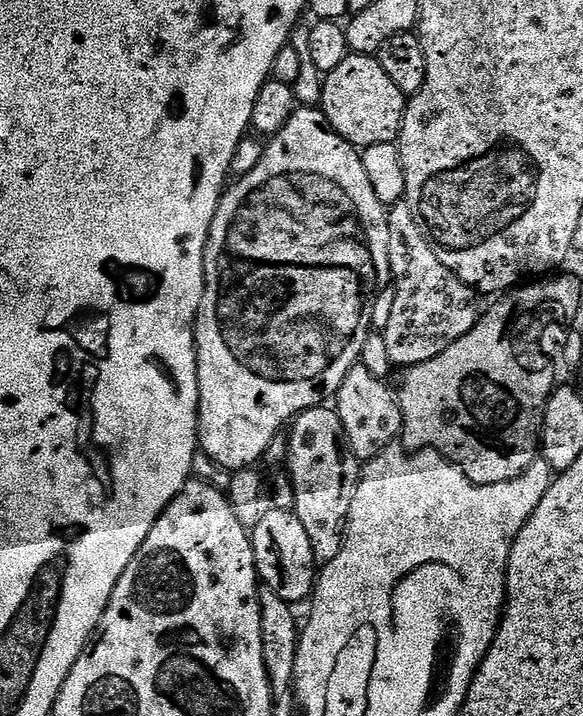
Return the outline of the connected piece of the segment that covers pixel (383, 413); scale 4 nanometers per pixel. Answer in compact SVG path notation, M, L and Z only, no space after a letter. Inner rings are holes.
M357 366L348 372L334 397L334 410L344 427L344 438L359 461L367 462L389 447L392 439L402 432L400 406L397 397L372 373L368 366Z

